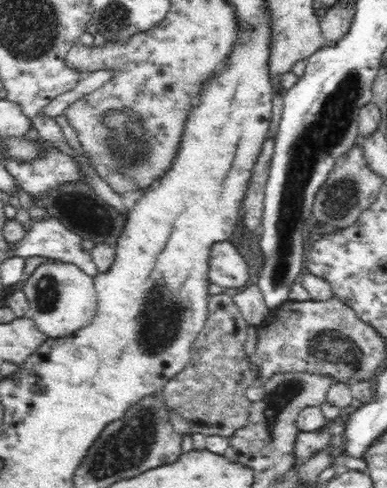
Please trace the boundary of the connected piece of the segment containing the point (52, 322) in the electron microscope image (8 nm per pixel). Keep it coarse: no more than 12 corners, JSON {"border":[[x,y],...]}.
{"border":[[60,260],[36,267],[20,289],[26,317],[49,338],[90,326],[93,277]]}

